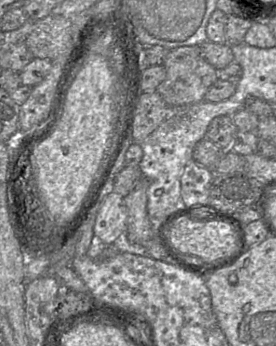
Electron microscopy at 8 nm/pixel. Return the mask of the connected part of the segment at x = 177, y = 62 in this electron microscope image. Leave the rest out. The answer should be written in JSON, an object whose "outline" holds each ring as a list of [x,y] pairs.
{"outline":[[[199,46],[169,50],[163,67],[166,76],[155,91],[170,107],[203,101],[209,87],[218,79],[217,70],[204,60]]]}

